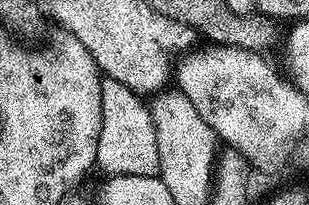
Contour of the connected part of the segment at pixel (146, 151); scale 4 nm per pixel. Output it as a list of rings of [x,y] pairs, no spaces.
[[[106,76],[102,77],[101,80],[100,98],[102,99],[103,124],[99,132],[99,149],[96,151],[96,165],[102,168],[105,174],[109,176],[143,177],[156,175],[159,170],[156,138],[151,111],[145,102],[143,104],[142,100],[144,99],[121,82]]]

